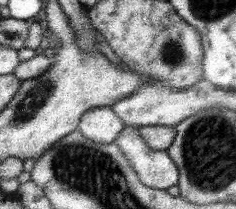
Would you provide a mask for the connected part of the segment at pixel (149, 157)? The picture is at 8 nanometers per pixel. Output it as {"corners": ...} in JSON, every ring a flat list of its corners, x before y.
{"corners":[[125,125,115,143,121,147,122,153,128,158,141,181,160,191,166,191,172,185,177,185,180,170,173,158,167,151,150,149,140,135,141,127,132,126]]}

